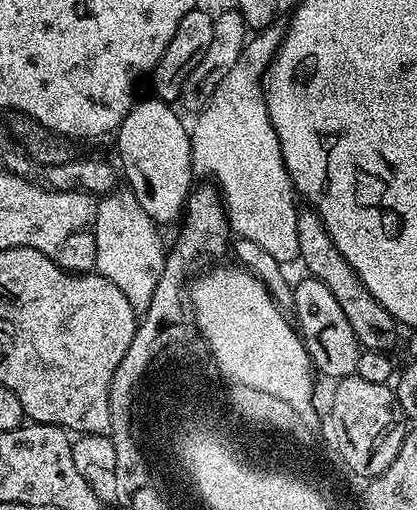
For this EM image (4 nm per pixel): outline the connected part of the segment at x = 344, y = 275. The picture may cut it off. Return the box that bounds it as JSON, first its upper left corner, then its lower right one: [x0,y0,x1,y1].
[298,210,400,354]

